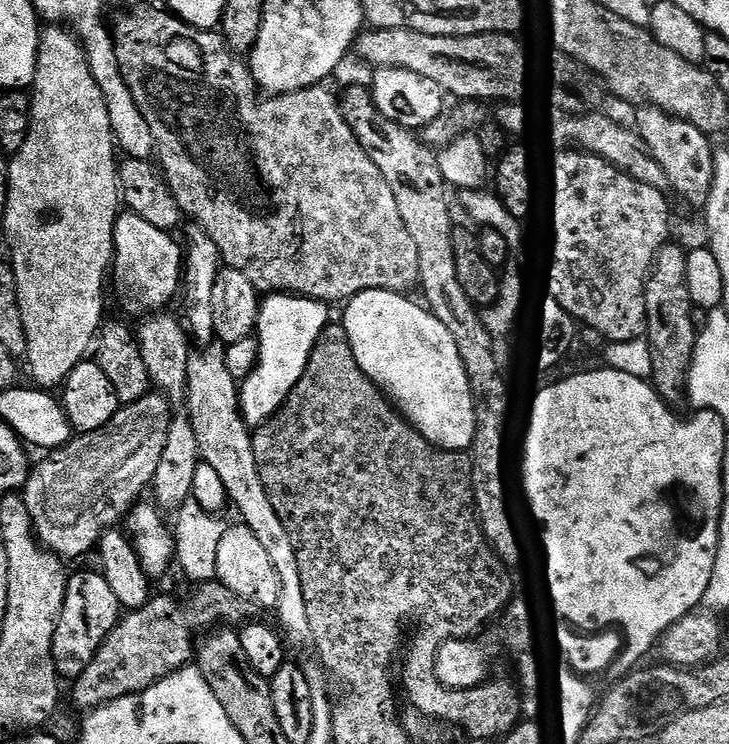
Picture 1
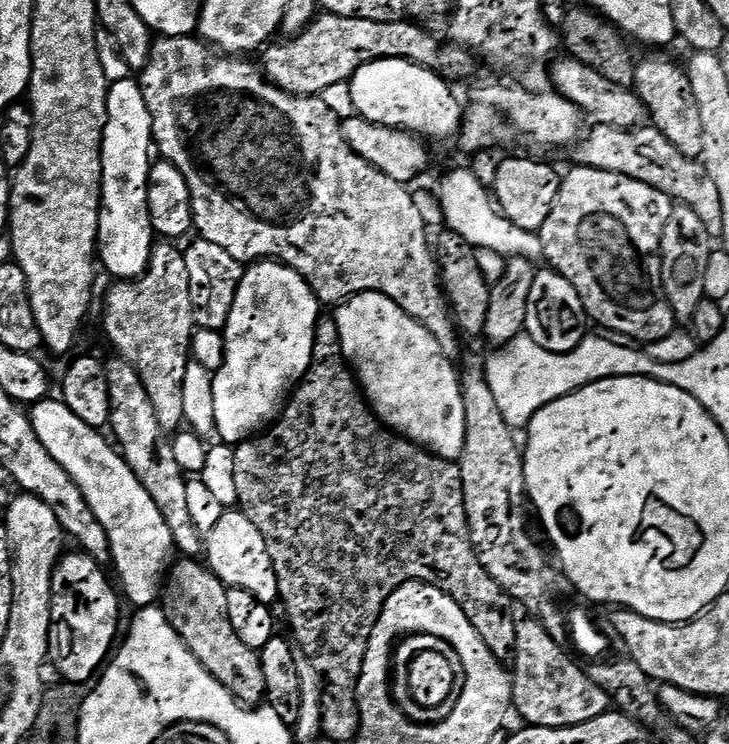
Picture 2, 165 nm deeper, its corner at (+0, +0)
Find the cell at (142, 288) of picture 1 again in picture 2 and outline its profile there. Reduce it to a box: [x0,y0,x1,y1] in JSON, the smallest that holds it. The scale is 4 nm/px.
[96,78,154,281]

